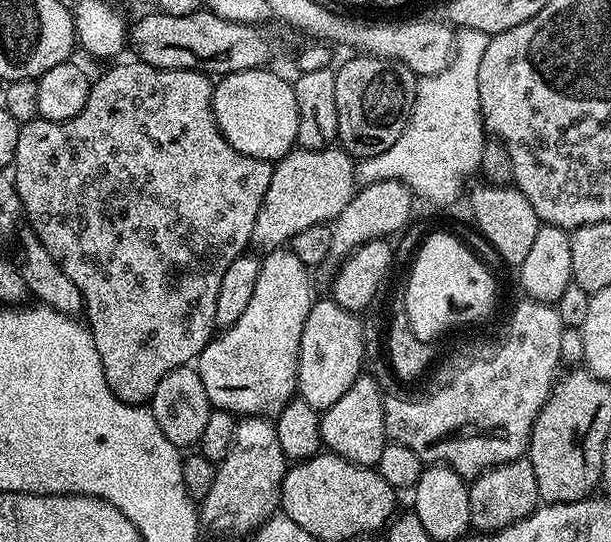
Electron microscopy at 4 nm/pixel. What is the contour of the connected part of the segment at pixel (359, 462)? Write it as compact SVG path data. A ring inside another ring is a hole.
M359 377L355 384L351 384L351 388L347 388L347 392L343 392L343 396L339 396L339 400L335 400L335 404L331 404L329 410L321 414L321 440L328 453L346 458L357 466L376 467L387 445L385 412L380 394L375 379Z

